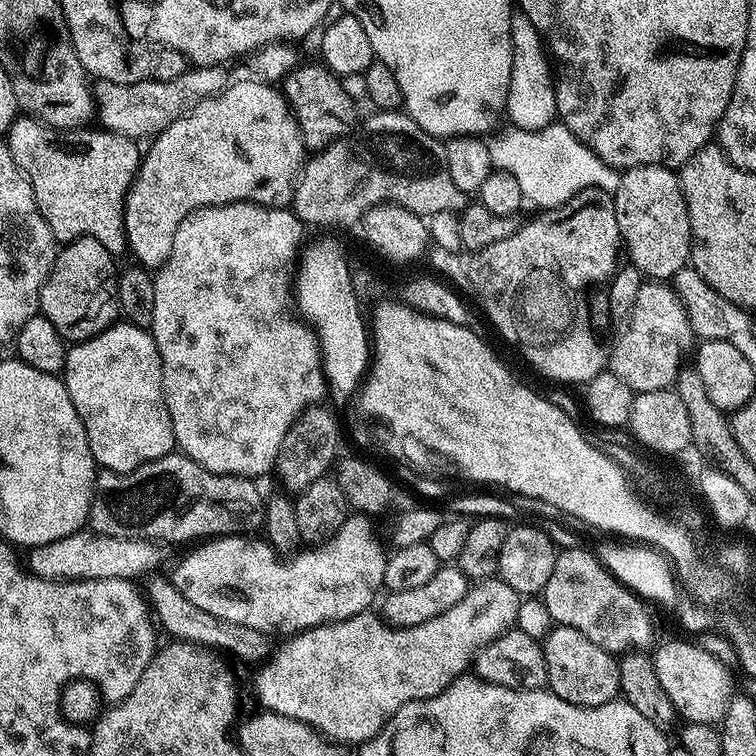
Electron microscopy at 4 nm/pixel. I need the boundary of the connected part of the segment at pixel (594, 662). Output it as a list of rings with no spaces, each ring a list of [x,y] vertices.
[[[553,627],[551,634],[542,641],[546,658],[547,691],[574,706],[593,708],[620,696],[620,679],[618,670],[620,661],[602,646],[594,646],[586,634],[578,634],[573,628]]]

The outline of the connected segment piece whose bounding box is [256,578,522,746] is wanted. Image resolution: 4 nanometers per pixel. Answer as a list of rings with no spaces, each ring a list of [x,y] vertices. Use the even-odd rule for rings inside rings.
[[[493,578],[473,583],[462,602],[450,606],[450,610],[442,610],[442,614],[418,626],[389,626],[377,613],[375,616],[375,611],[369,610],[345,620],[335,620],[333,624],[305,628],[289,635],[285,639],[288,641],[276,648],[274,654],[267,658],[265,668],[257,674],[259,707],[306,722],[334,741],[350,746],[365,744],[383,730],[399,708],[412,700],[430,698],[465,675],[475,661],[476,653],[515,625],[521,599],[503,580]]]

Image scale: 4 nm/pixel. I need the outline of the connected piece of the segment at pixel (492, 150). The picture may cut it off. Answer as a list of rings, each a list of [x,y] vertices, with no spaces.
[[[553,122],[533,132],[511,126],[502,128],[486,140],[492,167],[514,174],[529,205],[537,204],[540,210],[559,208],[587,188],[615,193],[621,173],[603,164],[566,125]]]

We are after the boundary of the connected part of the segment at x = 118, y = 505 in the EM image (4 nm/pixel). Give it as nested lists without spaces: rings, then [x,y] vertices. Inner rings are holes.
[[[169,454],[158,458],[154,462],[146,462],[142,466],[138,466],[129,472],[109,472],[100,470],[96,473],[96,486],[92,489],[92,505],[88,511],[88,524],[93,532],[102,535],[112,535],[118,538],[128,539],[148,539],[157,542],[165,542],[169,540],[172,544],[180,544],[183,540],[192,540],[195,537],[197,540],[203,538],[219,538],[222,536],[230,536],[233,534],[248,534],[251,533],[251,528],[260,528],[262,521],[265,518],[265,497],[260,497],[260,492],[256,489],[257,481],[247,476],[223,476],[217,472],[206,470],[198,462],[194,462],[190,457],[183,454]]]

